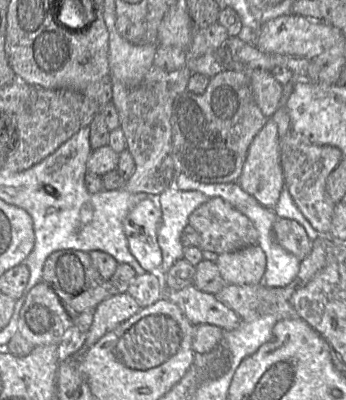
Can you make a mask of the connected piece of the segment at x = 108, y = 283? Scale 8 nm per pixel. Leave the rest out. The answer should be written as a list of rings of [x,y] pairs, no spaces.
[[[62,249],[51,253],[46,258],[42,270],[42,281],[47,282],[54,289],[63,304],[78,313],[94,310],[103,300],[126,293],[136,276],[136,272],[130,265],[119,263],[114,274],[109,279],[105,279],[94,267],[88,252],[72,249]]]

